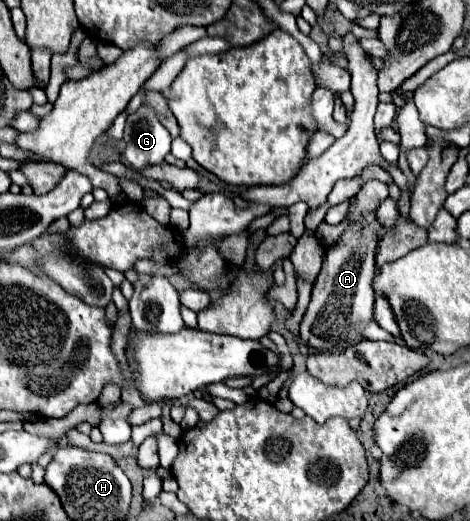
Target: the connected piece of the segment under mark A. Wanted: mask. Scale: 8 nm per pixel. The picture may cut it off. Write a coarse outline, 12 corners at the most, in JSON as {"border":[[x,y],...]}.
{"border":[[368,180],[326,250],[300,338],[318,350],[362,340],[372,320],[378,206]]}

